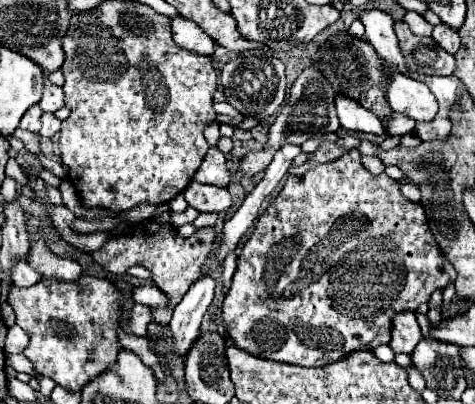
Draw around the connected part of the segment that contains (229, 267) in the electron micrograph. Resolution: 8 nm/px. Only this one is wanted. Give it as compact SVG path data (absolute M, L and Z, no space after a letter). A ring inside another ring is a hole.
M230 253L230 255L226 257L226 261L224 261L224 267L222 267L222 279L226 289L231 285L234 269L236 269L236 255Z

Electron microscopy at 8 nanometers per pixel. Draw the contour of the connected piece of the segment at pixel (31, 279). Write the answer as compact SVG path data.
M22 257L14 259L10 263L10 277L12 277L12 283L18 287L30 287L30 285L38 283L38 279L42 279L40 273L32 271L32 267Z

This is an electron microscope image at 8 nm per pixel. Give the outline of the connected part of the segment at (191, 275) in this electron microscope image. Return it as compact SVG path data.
M146 219L136 225L144 225L144 227L132 227L132 231L128 235L110 239L100 251L92 253L92 259L98 265L102 265L106 271L112 271L112 273L126 271L132 265L144 265L146 269L150 269L152 281L156 283L156 287L162 289L170 297L168 309L154 309L154 321L168 323L174 305L178 305L178 301L182 301L182 297L186 295L192 281L202 275L202 263L212 253L212 241L214 241L216 233L214 233L214 229L200 229L192 237L184 239L176 233L176 229L172 229L168 225L160 225L154 219Z

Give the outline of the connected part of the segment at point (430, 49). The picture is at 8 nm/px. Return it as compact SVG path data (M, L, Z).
M398 21L394 31L410 69L424 75L452 75L454 57L446 53L432 37L414 35L404 21Z

